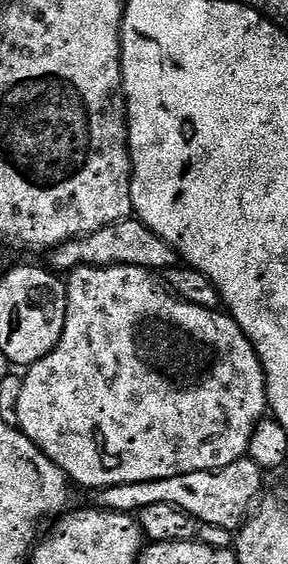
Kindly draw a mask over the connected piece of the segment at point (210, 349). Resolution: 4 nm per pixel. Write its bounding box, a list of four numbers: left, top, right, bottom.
[17,264,267,490]

